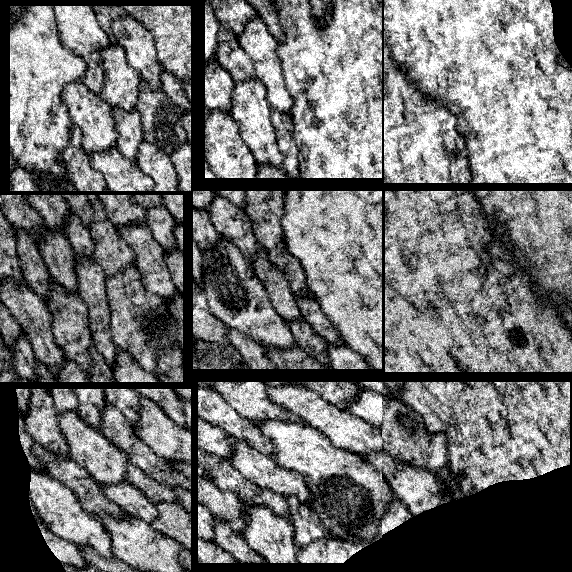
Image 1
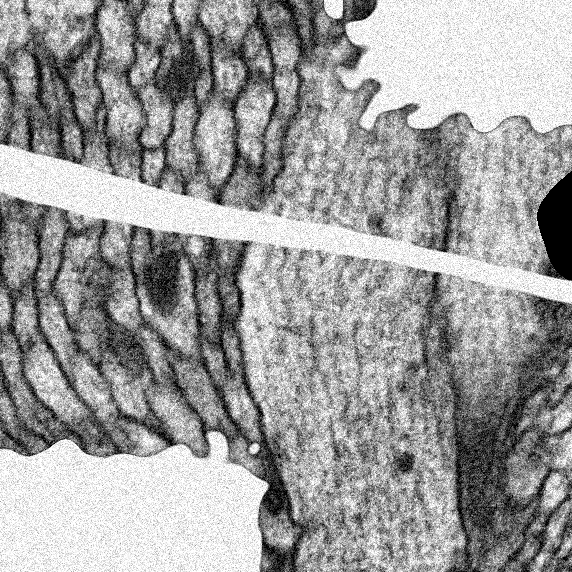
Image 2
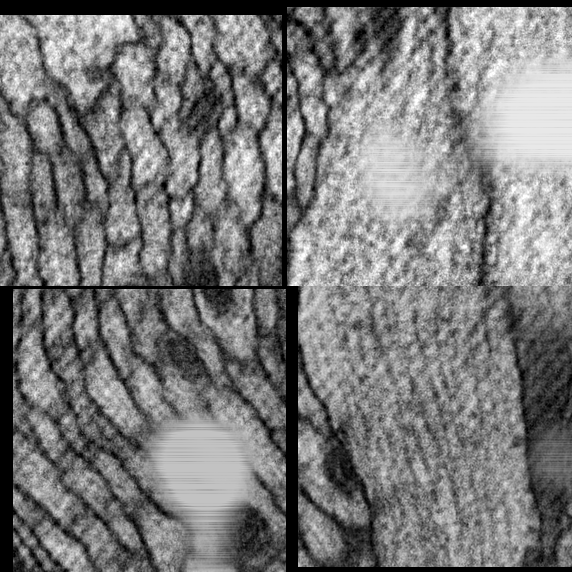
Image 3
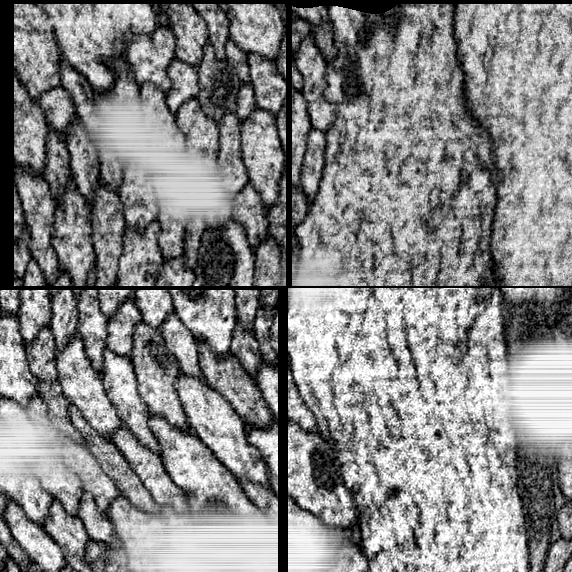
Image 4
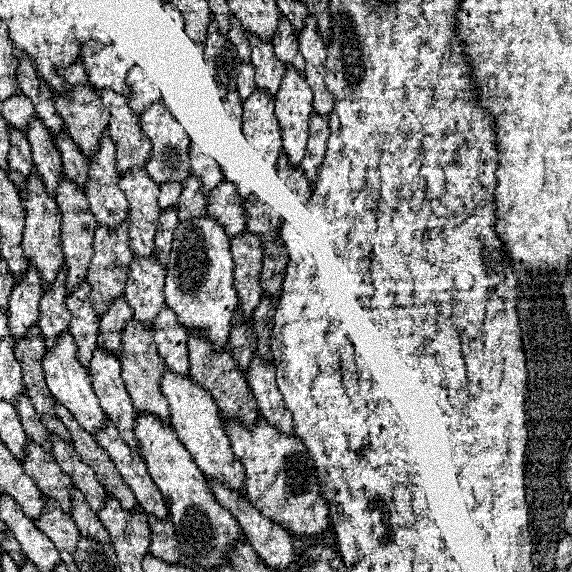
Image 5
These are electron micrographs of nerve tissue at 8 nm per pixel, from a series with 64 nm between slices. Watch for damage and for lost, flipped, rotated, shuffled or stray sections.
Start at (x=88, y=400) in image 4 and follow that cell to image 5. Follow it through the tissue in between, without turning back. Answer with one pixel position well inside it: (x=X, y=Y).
(x=70, y=384)

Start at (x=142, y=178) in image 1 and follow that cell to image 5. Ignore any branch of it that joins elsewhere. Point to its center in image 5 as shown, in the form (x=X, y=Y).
(x=133, y=146)

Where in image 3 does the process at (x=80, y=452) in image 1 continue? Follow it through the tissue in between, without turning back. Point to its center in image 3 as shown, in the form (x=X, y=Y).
(x=43, y=391)

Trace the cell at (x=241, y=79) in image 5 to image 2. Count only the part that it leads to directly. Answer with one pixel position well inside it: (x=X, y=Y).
(x=204, y=86)

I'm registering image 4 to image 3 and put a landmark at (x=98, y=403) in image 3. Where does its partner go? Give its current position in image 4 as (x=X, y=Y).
(x=76, y=403)

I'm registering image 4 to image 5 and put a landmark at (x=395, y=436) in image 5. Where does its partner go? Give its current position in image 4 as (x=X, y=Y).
(x=411, y=428)

